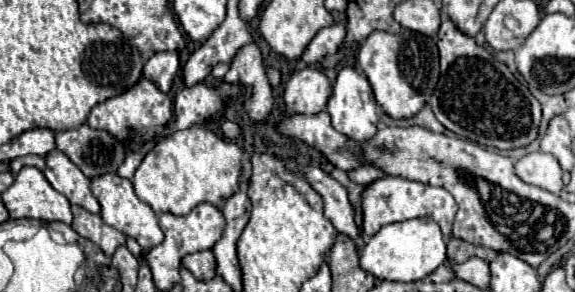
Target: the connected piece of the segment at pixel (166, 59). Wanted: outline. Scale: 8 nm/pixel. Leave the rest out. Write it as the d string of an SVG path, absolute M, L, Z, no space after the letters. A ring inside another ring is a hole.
M155 53L143 67L143 77L155 83L155 87L163 93L169 93L177 73L179 73L177 53Z

